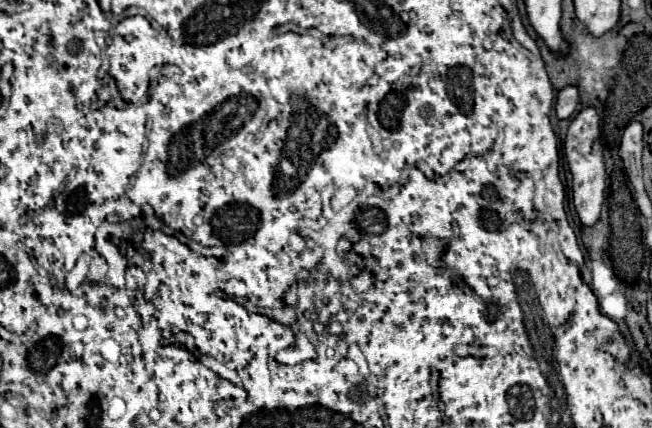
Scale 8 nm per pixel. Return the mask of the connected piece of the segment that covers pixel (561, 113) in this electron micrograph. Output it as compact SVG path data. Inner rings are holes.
M565 86L559 94L557 94L557 102L555 102L555 112L557 118L571 118L573 112L577 110L577 102L579 102L579 90L575 86Z

